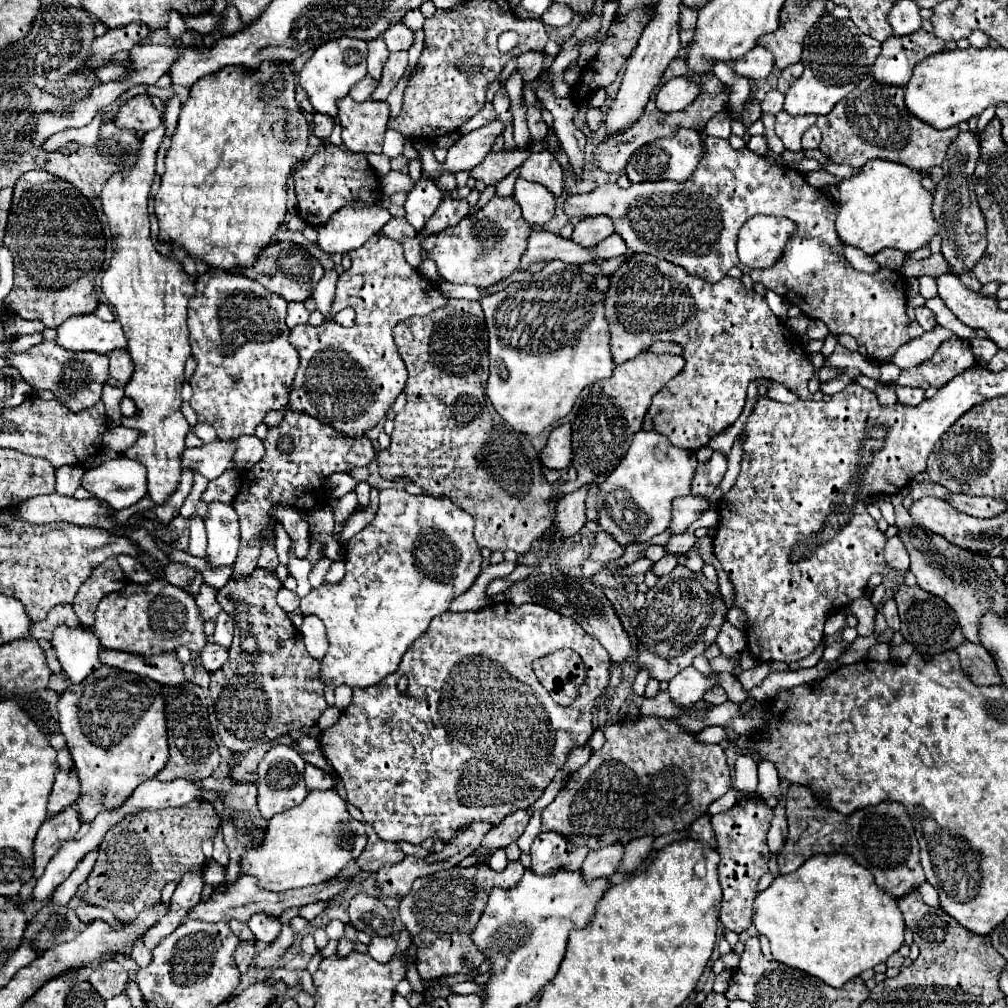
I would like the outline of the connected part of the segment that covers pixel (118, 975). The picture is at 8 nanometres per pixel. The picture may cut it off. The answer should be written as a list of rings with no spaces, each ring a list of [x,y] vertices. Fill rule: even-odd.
[[[104,961],[92,971],[88,981],[94,985],[94,989],[100,993],[102,999],[112,999],[124,993],[128,983],[128,973],[118,961]]]

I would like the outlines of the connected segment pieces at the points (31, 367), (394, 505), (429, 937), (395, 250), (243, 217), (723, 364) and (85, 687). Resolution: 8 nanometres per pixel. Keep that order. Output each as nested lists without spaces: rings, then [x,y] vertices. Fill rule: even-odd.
[[[44,341],[40,345],[34,345],[24,353],[8,351],[4,359],[8,367],[18,369],[18,373],[24,377],[28,385],[32,385],[34,389],[52,391],[54,397],[74,413],[98,403],[102,397],[102,387],[108,379],[108,357],[106,355],[74,353],[74,351],[68,351],[56,345],[54,341]]]
[[[400,489],[380,491],[380,507],[374,521],[356,533],[346,547],[346,577],[338,585],[323,583],[300,600],[302,615],[322,617],[326,627],[330,647],[320,661],[320,673],[326,687],[336,689],[348,685],[352,689],[366,689],[378,685],[386,675],[396,671],[402,655],[428,629],[430,621],[438,613],[448,611],[452,597],[462,595],[476,581],[482,555],[472,531],[474,519],[448,499],[436,499],[430,495],[414,497]],[[440,533],[448,541],[440,541]]]
[[[512,861],[502,873],[492,871],[488,865],[472,865],[442,869],[432,877],[416,879],[410,895],[398,901],[398,915],[412,937],[412,945],[416,947],[414,965],[424,981],[432,981],[444,975],[470,973],[480,967],[484,955],[470,943],[470,933],[482,917],[490,891],[494,887],[512,889],[522,875],[522,863]]]
[[[376,235],[348,255],[352,267],[338,277],[332,313],[336,315],[344,307],[352,307],[356,311],[356,325],[346,329],[328,321],[318,327],[296,325],[292,329],[290,343],[300,353],[300,367],[288,407],[332,425],[346,437],[360,437],[386,419],[386,413],[406,387],[408,373],[392,341],[392,329],[406,317],[428,315],[444,307],[446,297],[438,283],[424,279],[406,263],[398,241]]]
[[[264,63],[260,67],[260,71],[254,71],[254,73],[246,73],[242,67],[226,67],[216,75],[204,77],[190,89],[190,99],[182,107],[180,121],[178,121],[176,133],[172,137],[172,147],[166,153],[166,173],[162,175],[160,189],[154,197],[154,211],[160,221],[160,237],[158,237],[160,241],[170,243],[172,247],[182,247],[192,259],[200,259],[208,267],[216,267],[216,269],[224,269],[224,271],[240,271],[240,269],[252,267],[256,263],[260,251],[274,243],[274,233],[284,223],[288,177],[298,167],[298,163],[304,159],[304,153],[308,147],[308,135],[310,135],[308,121],[306,121],[302,109],[298,109],[298,105],[296,105],[295,93],[296,77],[292,75],[290,65],[286,65],[286,63],[270,63],[270,65]]]
[[[634,255],[626,265],[610,275],[610,289],[606,293],[606,319],[610,323],[610,349],[616,365],[622,365],[636,353],[642,353],[654,341],[672,341],[682,345],[682,355],[686,357],[684,371],[670,379],[658,391],[658,395],[652,397],[652,405],[648,409],[654,431],[668,437],[668,441],[680,449],[698,451],[706,447],[714,435],[734,425],[746,405],[748,383],[756,377],[778,379],[778,383],[788,387],[800,399],[812,397],[808,391],[808,381],[816,375],[816,371],[810,365],[808,353],[800,343],[798,351],[794,351],[794,335],[790,329],[776,319],[760,293],[746,289],[738,279],[724,277],[712,285],[654,255]]]
[[[100,667],[96,669],[96,673],[90,673],[82,683],[78,685],[70,685],[58,699],[58,715],[60,715],[60,731],[62,735],[66,737],[66,747],[74,759],[74,767],[76,767],[76,775],[82,783],[82,795],[80,799],[76,801],[76,807],[78,807],[78,813],[80,813],[80,821],[88,823],[92,821],[102,809],[116,809],[120,807],[132,793],[134,789],[146,781],[146,779],[152,779],[160,769],[164,769],[166,761],[168,761],[168,737],[166,737],[166,715],[164,715],[164,697],[162,697],[162,685],[148,679],[148,677],[142,677],[142,675],[136,675],[136,673],[128,673],[128,671],[120,671],[120,669],[112,669],[112,667]]]

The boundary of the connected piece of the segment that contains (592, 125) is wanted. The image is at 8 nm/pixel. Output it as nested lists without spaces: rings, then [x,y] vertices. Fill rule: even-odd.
[[[588,107],[588,111],[586,111],[586,125],[588,125],[588,129],[590,129],[592,133],[596,133],[598,127],[600,127],[600,123],[602,123],[602,113],[600,113],[600,109]]]

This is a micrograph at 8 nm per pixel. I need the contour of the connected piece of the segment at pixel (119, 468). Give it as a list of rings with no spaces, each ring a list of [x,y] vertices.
[[[128,457],[108,459],[84,473],[82,487],[116,511],[126,509],[146,495],[146,469]]]

